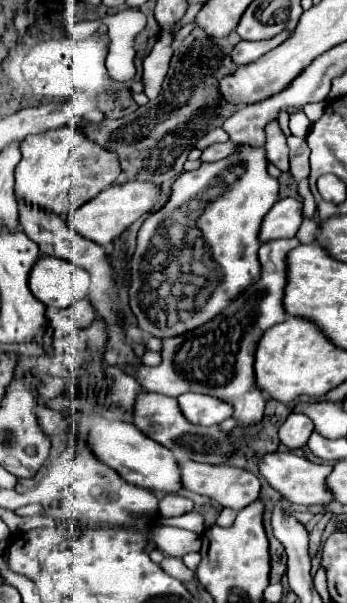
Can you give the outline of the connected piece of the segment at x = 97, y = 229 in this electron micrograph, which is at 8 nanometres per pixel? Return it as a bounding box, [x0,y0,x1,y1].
[71,181,161,247]

